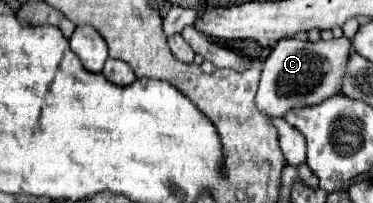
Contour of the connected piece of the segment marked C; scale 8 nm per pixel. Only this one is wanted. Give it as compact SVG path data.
M348 38L324 42L278 42L264 62L262 80L256 94L258 110L270 116L284 116L290 108L314 106L338 94L338 82L342 82L350 52L352 48Z

